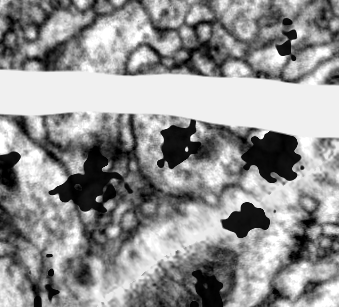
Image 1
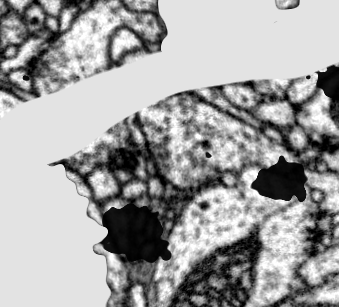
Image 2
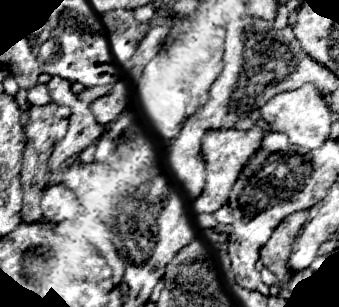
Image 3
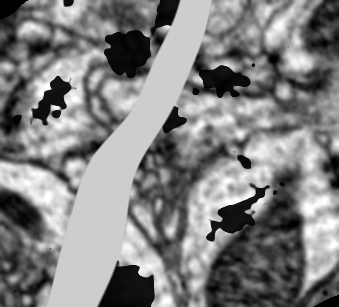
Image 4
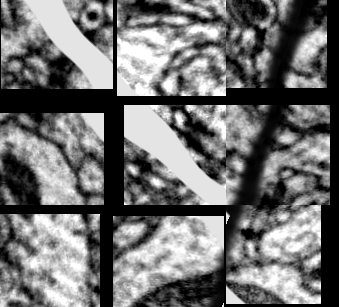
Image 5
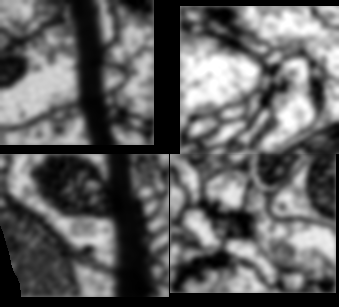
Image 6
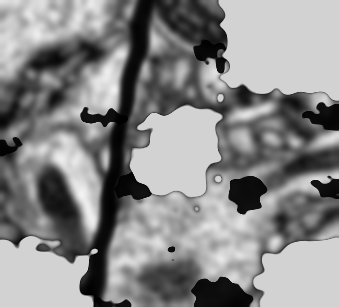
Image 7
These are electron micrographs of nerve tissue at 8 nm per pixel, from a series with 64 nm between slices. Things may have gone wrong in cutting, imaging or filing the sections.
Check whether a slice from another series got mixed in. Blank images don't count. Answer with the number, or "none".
3

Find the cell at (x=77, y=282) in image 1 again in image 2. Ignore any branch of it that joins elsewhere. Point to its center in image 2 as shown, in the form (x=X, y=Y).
(x=137, y=296)

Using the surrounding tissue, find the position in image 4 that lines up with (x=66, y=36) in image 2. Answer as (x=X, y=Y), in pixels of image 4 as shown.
(x=38, y=81)

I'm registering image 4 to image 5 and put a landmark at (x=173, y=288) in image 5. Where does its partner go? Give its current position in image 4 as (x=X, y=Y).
(x=227, y=256)

